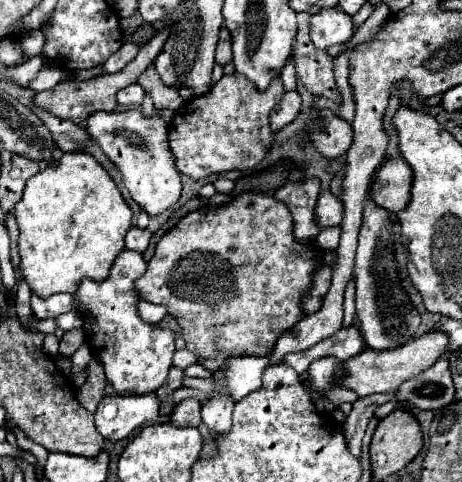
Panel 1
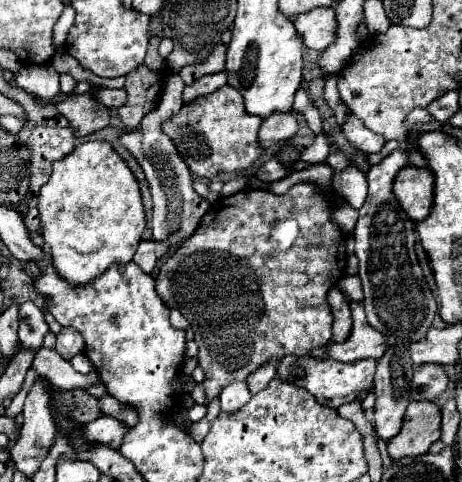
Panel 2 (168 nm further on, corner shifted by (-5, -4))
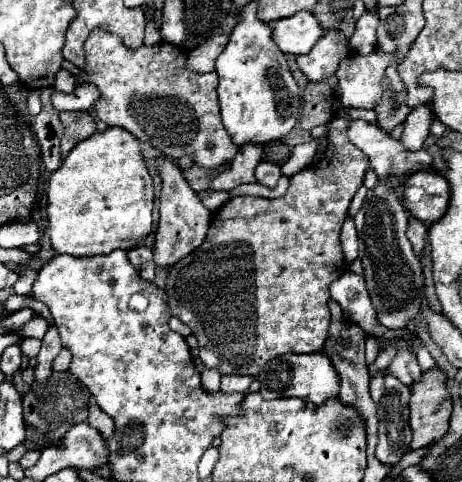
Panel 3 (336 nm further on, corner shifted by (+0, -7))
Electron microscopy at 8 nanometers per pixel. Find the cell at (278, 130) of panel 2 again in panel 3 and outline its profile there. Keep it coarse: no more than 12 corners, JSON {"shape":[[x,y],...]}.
{"shape":[[244,143],[232,165],[208,189],[254,183],[260,143]]}

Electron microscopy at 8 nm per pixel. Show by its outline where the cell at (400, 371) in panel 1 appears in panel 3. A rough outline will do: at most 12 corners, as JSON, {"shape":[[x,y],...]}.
{"shape":[[286,353],[256,375],[264,399],[336,399],[340,377],[324,353]]}

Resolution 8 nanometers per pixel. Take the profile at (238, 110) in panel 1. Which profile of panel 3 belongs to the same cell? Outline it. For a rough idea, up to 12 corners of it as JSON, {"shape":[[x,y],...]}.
{"shape":[[84,43],[94,105],[166,157],[230,165],[216,73],[186,51]]}

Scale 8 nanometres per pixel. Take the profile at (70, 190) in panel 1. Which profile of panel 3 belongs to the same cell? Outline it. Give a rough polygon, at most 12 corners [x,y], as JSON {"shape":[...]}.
{"shape":[[106,129],[50,175],[52,249],[130,251],[152,231],[136,137]]}

